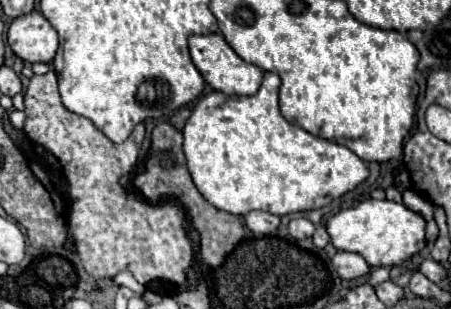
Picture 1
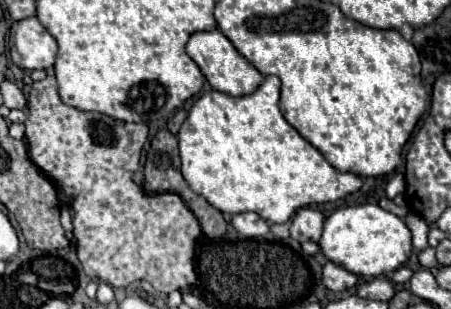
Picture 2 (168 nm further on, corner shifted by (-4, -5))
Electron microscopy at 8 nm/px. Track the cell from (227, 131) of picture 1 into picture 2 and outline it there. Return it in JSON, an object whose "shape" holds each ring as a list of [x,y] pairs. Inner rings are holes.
{"shape":[[[266,76],[260,88],[248,96],[230,96],[218,90],[202,94],[188,112],[188,118],[178,130],[180,142],[180,172],[186,178],[186,184],[200,196],[204,196],[216,210],[224,214],[238,212],[256,212],[262,220],[280,224],[288,222],[296,210],[302,206],[334,202],[356,192],[362,186],[362,180],[352,172],[338,172],[332,168],[326,158],[304,140],[282,116],[278,108],[280,98],[280,80],[276,76]]]}

